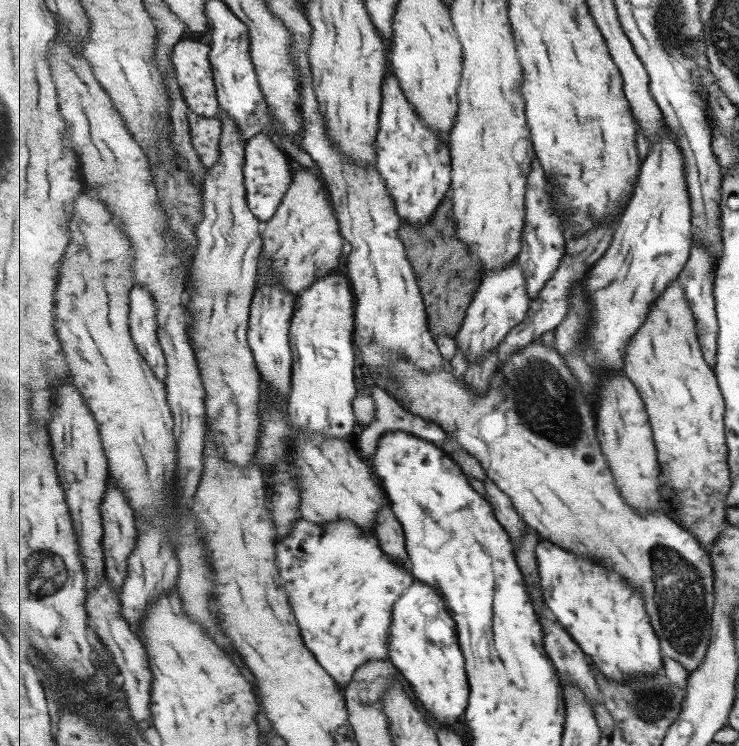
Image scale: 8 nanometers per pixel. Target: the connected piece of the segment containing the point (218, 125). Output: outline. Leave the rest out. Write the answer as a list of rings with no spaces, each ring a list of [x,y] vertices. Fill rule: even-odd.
[[[190,110],[189,122],[193,146],[209,171],[220,160],[222,120],[219,117],[205,118]]]

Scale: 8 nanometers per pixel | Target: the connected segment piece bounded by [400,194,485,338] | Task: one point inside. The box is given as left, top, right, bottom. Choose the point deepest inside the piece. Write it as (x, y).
(449, 278)

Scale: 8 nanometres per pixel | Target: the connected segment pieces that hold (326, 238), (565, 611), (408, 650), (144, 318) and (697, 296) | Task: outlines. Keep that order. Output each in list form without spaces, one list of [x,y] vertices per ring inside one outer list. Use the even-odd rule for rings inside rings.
[[[295,166],[293,182],[284,202],[273,218],[263,225],[263,252],[259,260],[256,289],[261,281],[277,278],[299,300],[300,295],[315,283],[315,279],[329,275],[344,266],[343,246],[346,238],[340,230],[334,203],[326,181],[309,168]]]
[[[540,534],[536,550],[544,602],[593,665],[617,681],[629,681],[631,675],[657,675],[664,665],[664,654],[641,592],[606,564],[574,554]]]
[[[417,580],[405,590],[393,608],[389,641],[390,660],[409,684],[417,704],[433,714],[442,726],[451,726],[465,714],[469,704],[469,676],[460,645],[457,621],[449,613],[445,598],[433,585]]]
[[[135,286],[131,294],[130,314],[131,335],[161,381],[167,380],[168,361],[159,340],[157,304],[154,294],[147,287]]]
[[[701,241],[692,243],[692,254],[689,262],[685,265],[683,271],[680,272],[679,281],[685,288],[689,305],[693,308],[693,313],[697,317],[697,333],[699,333],[699,340],[701,349],[703,349],[705,360],[715,369],[717,365],[717,351],[719,338],[719,321],[716,309],[716,295],[715,295],[715,280],[717,270],[717,259],[713,255],[713,249],[703,245]]]

